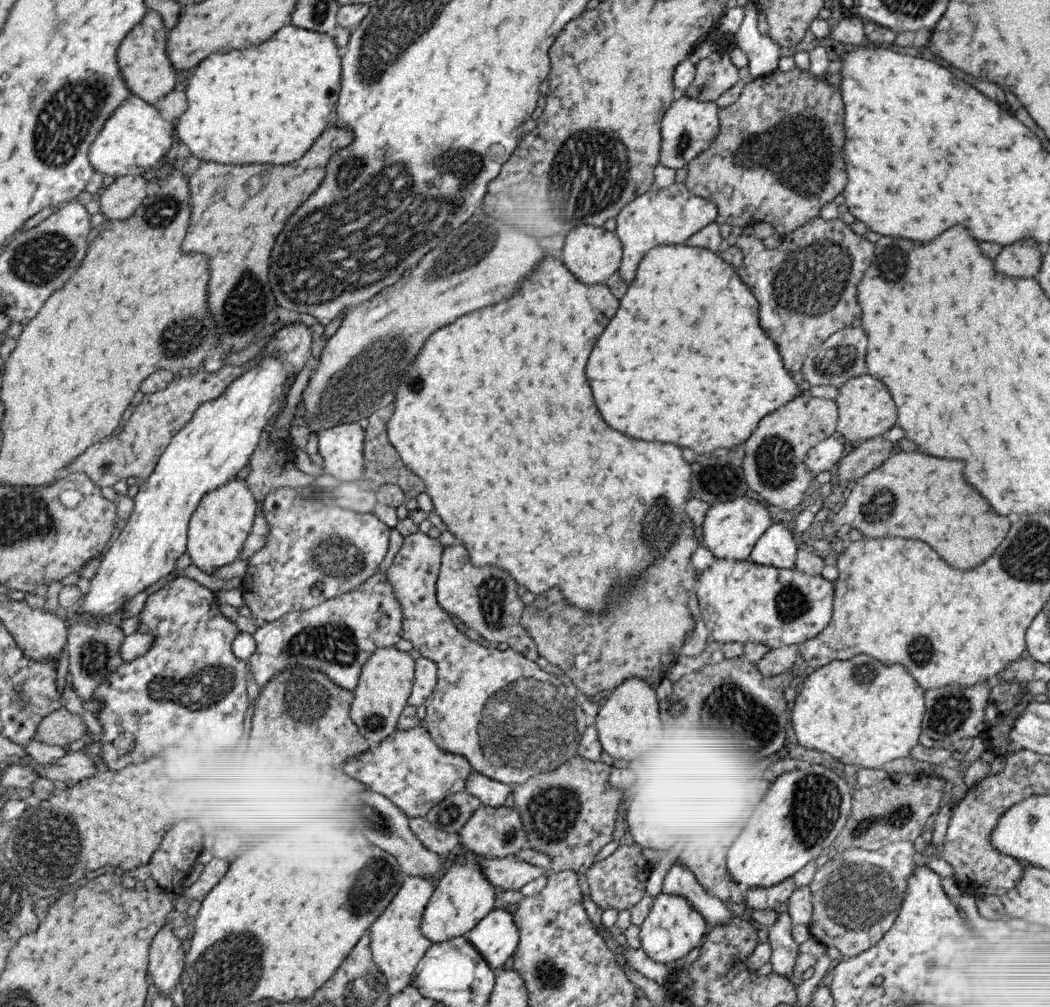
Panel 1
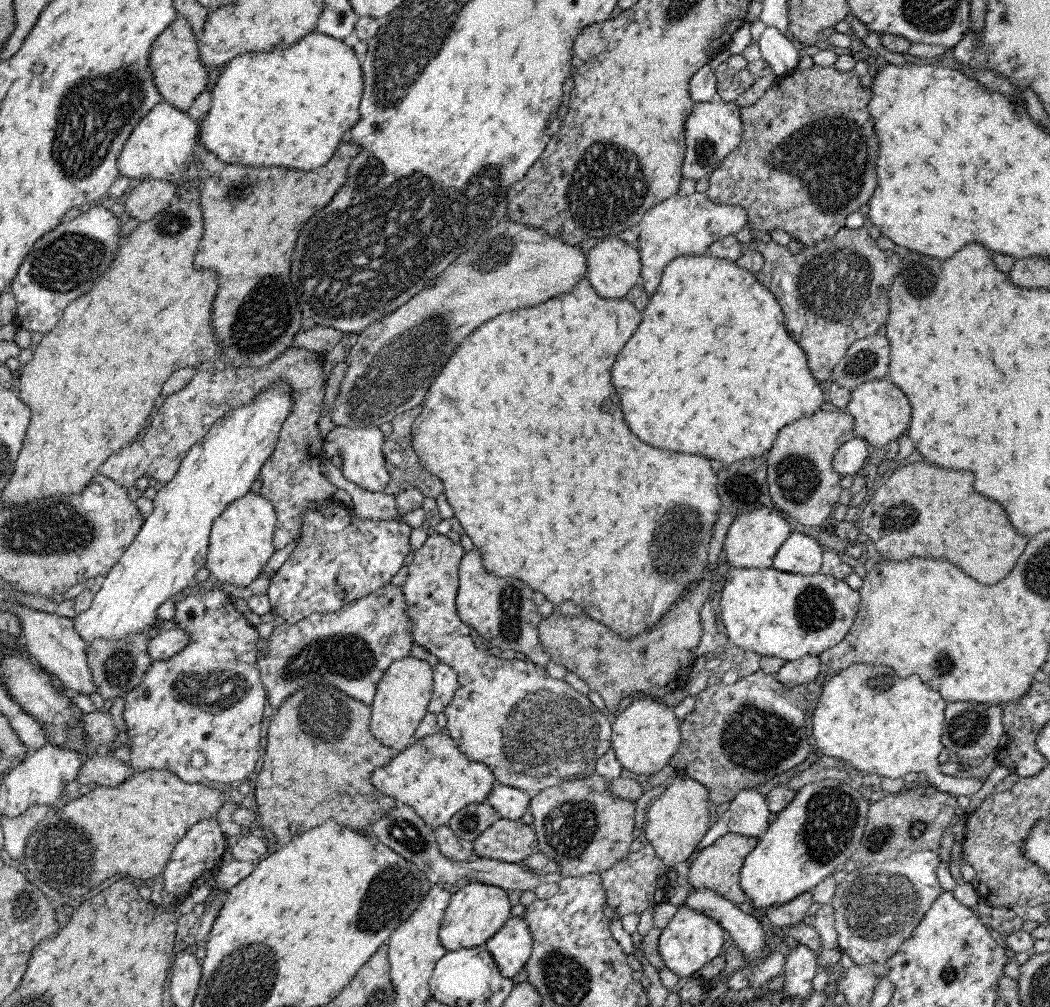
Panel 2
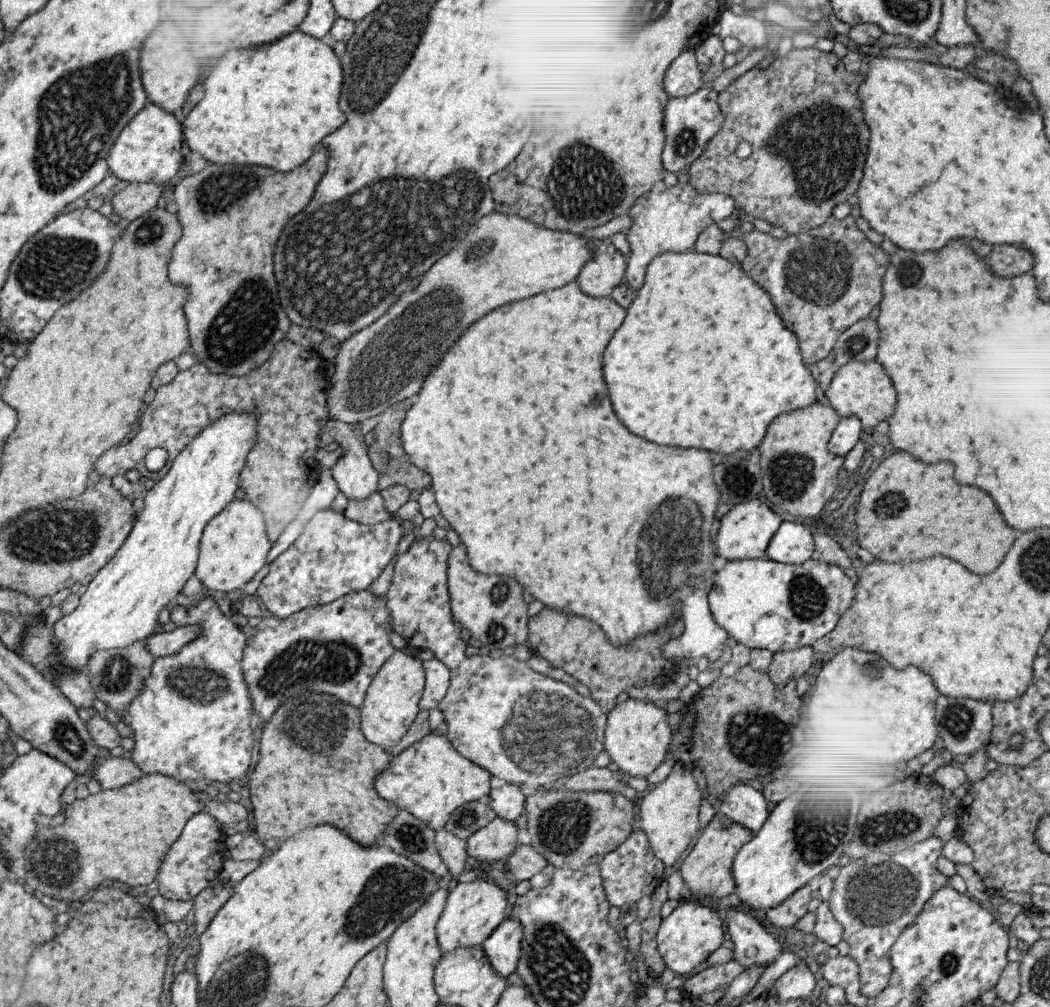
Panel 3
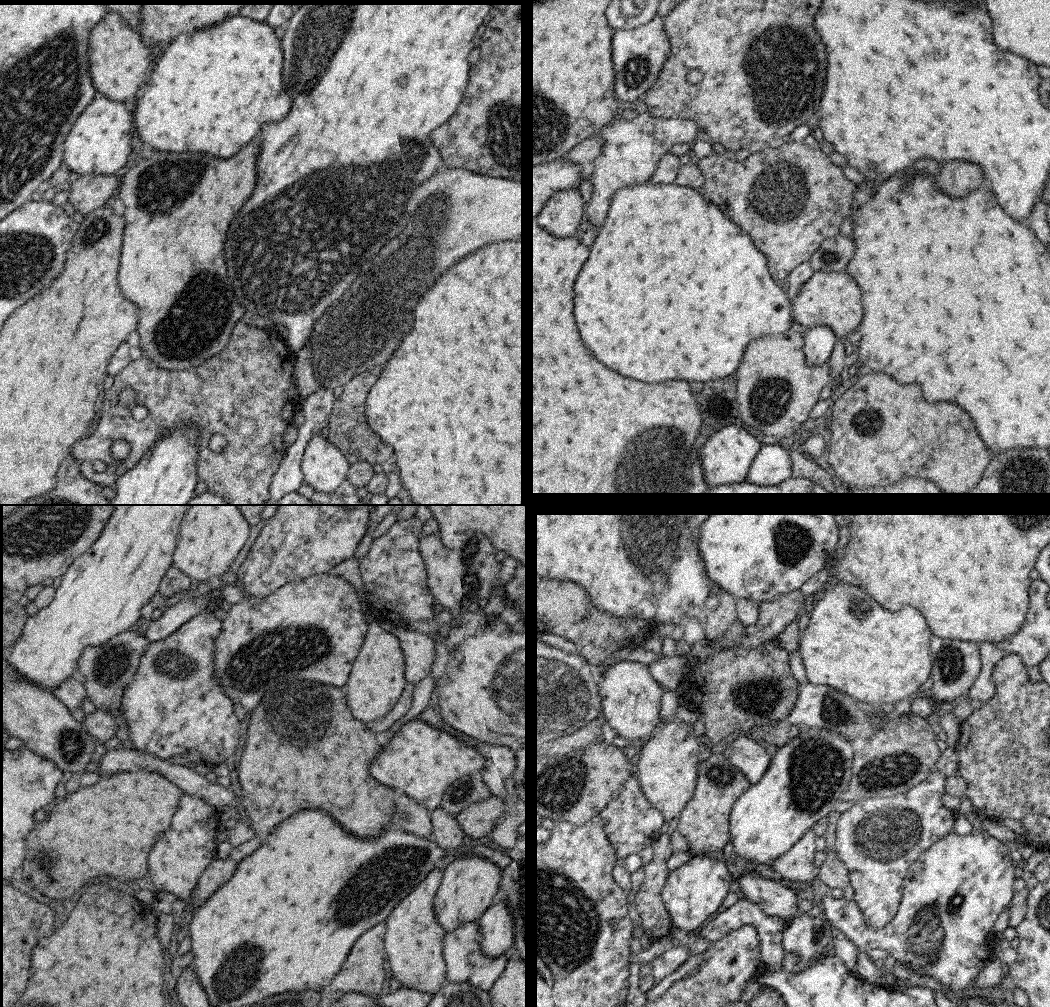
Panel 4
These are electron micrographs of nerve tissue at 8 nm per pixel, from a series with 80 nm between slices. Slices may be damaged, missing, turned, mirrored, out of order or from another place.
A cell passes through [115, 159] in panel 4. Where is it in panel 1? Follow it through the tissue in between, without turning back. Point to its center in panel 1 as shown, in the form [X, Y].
[137, 137]

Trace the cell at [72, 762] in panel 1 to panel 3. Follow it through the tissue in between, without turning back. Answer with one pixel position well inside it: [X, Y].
[112, 774]

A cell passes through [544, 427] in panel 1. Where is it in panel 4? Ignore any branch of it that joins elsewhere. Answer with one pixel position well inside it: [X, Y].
[497, 431]

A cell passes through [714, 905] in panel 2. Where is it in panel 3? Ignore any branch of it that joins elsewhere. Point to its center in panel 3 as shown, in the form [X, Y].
[753, 945]

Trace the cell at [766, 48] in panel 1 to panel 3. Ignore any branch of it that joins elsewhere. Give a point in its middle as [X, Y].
[749, 31]

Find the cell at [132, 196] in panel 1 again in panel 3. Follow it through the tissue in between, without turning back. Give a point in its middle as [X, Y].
[136, 200]

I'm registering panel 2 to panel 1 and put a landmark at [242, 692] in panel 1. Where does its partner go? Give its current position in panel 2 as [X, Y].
[259, 697]

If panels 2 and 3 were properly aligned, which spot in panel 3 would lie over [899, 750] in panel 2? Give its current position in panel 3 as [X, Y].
[891, 738]

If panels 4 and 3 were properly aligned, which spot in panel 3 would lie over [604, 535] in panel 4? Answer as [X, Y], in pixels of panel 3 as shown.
[623, 581]

